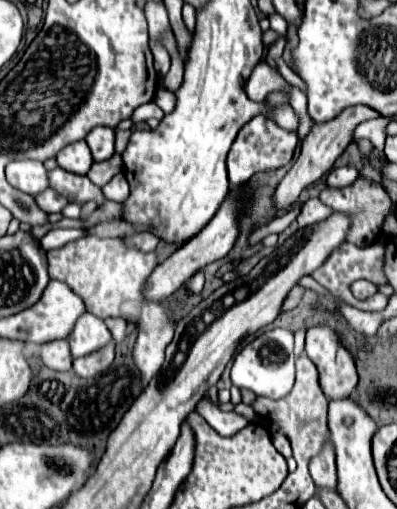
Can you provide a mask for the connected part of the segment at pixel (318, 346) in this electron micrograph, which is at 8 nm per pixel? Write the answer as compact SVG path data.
M316 326L306 332L306 354L318 368L318 380L326 398L342 400L352 394L358 382L354 358L330 328Z

